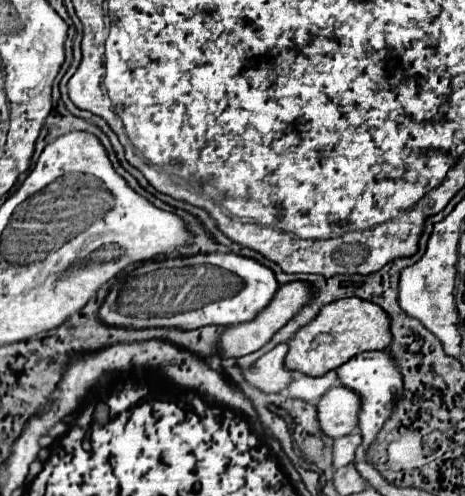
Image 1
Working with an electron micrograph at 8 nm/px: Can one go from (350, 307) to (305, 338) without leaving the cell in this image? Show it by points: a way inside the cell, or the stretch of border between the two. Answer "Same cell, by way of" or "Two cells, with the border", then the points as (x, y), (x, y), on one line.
Same cell, by way of (339, 309)

